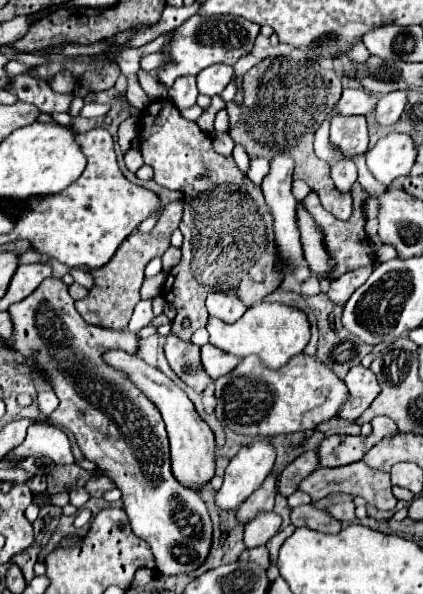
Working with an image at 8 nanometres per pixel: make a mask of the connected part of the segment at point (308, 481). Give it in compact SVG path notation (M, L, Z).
M364 461L350 463L346 467L318 467L314 473L310 473L300 483L298 489L304 491L304 493L308 493L312 497L312 501L324 499L324 497L334 495L334 493L348 493L348 495L354 495L354 497L358 495L358 497L366 499L368 505L374 505L376 509L382 509L382 511L392 511L396 507L396 503L398 503L398 499L392 493L392 483L390 483L388 473L374 471Z

